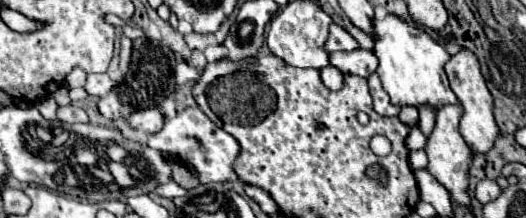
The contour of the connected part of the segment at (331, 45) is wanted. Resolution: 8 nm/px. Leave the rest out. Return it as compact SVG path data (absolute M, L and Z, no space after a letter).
M331 23L331 27L329 27L329 39L325 43L327 53L331 53L331 51L353 51L357 47L359 47L357 41L345 29L341 29L339 25Z

